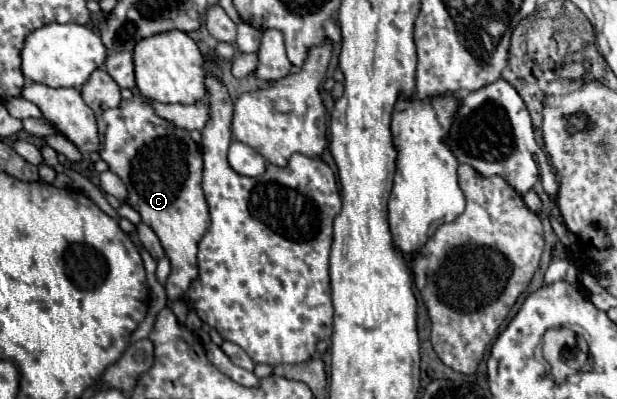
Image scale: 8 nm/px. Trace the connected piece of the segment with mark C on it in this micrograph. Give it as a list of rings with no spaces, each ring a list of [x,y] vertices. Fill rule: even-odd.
[[[134,95],[132,99],[122,99],[120,107],[104,111],[98,117],[98,129],[100,129],[102,145],[104,145],[104,149],[100,149],[100,157],[108,163],[110,171],[114,171],[126,185],[126,189],[128,189],[126,205],[130,205],[134,211],[138,211],[142,221],[158,235],[158,239],[166,251],[166,257],[170,259],[172,271],[170,271],[170,277],[164,287],[166,287],[168,299],[176,301],[176,299],[184,297],[190,283],[198,277],[198,263],[196,263],[198,241],[202,239],[202,235],[206,233],[206,229],[210,225],[208,205],[206,205],[206,199],[204,199],[204,193],[200,187],[200,183],[202,183],[200,145],[194,143],[192,137],[188,137],[186,129],[178,129],[176,125],[158,117],[152,103],[140,95]],[[156,139],[158,139],[158,149],[142,149],[142,147],[154,143]]]

